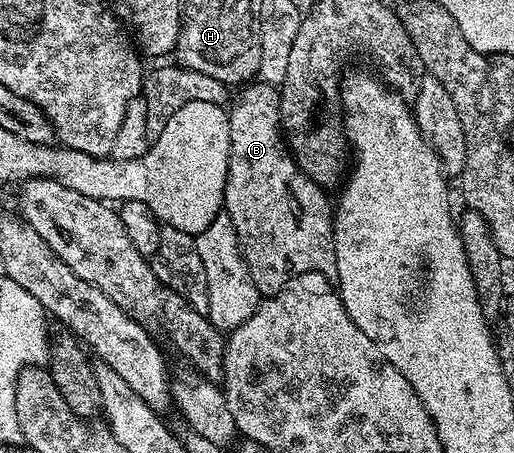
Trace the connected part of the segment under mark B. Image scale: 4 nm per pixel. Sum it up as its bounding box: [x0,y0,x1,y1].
[224,83,337,298]

